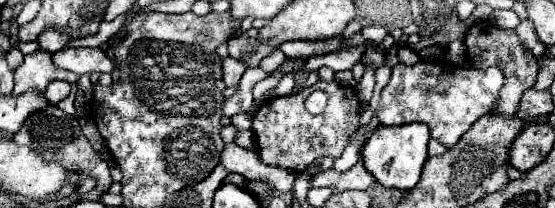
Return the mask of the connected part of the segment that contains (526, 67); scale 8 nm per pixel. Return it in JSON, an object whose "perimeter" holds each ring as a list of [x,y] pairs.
{"perimeter":[[[485,23],[481,27],[471,27],[471,31],[465,37],[465,47],[467,47],[467,59],[473,67],[485,69],[489,65],[497,65],[501,67],[503,75],[505,75],[505,89],[501,89],[501,97],[499,97],[499,105],[495,111],[505,113],[505,115],[513,115],[519,107],[521,95],[531,89],[535,85],[537,79],[537,59],[533,57],[533,53],[529,49],[523,47],[523,43],[517,37],[515,29],[501,29],[493,23]]]}

